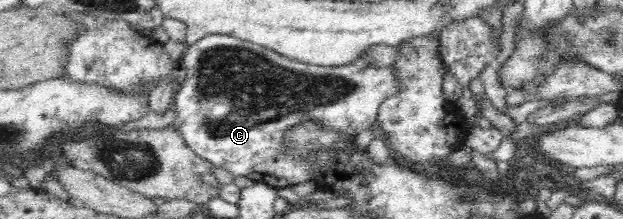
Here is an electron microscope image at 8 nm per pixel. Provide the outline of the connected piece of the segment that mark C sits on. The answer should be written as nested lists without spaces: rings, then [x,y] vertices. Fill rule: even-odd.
[[[214,34],[207,35],[202,39],[196,40],[193,44],[189,43],[182,55],[184,64],[186,66],[185,78],[181,88],[177,91],[174,97],[173,107],[176,108],[176,121],[172,126],[176,126],[180,130],[180,135],[184,136],[184,140],[188,147],[192,149],[199,157],[206,159],[208,162],[213,163],[215,167],[222,167],[234,176],[244,175],[257,182],[266,183],[275,188],[284,188],[297,183],[304,183],[305,181],[314,180],[316,175],[324,167],[332,165],[333,162],[339,161],[341,155],[340,151],[344,151],[344,146],[354,141],[354,137],[362,131],[370,127],[376,126],[377,117],[379,114],[379,105],[392,93],[397,90],[397,82],[393,76],[393,68],[391,67],[363,67],[358,64],[344,65],[342,67],[320,67],[318,65],[308,65],[300,63],[299,61],[284,57],[277,54],[275,51],[256,45],[254,43],[242,41],[231,35]],[[312,122],[316,123],[322,131],[333,131],[343,137],[343,143],[340,147],[336,147],[336,143],[331,146],[316,146],[312,155],[296,155],[295,149],[292,148],[291,143],[287,143],[288,131],[293,131],[300,123]]]

